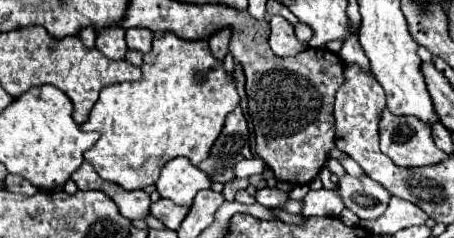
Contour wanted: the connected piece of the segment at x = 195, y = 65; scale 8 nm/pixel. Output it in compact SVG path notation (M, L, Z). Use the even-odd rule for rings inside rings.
M165 33L153 41L153 51L143 55L141 71L143 77L139 81L105 87L87 123L81 125L83 131L99 131L101 135L99 141L85 151L85 159L95 167L101 179L119 183L125 189L143 189L153 185L169 159L183 155L195 165L207 159L215 139L219 137L219 131L223 129L225 117L241 101L237 93L237 81L225 71L223 61L211 55L207 39L187 41L179 39L175 33Z

